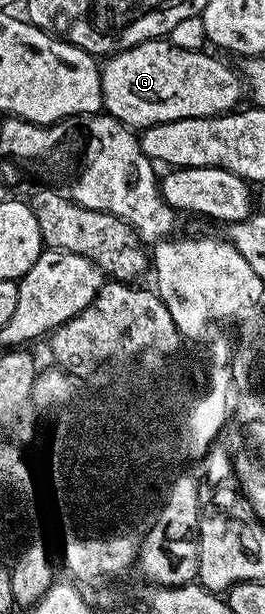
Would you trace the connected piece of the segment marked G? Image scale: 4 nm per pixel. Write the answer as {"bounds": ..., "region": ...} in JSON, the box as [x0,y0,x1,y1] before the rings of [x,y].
{"bounds":[99,38,245,129],"region":[[[166,38],[150,39],[115,52],[99,72],[103,111],[128,129],[142,129],[169,121],[226,115],[236,110],[240,106],[239,98],[245,95],[240,72],[207,54],[206,50],[175,47]]]}

